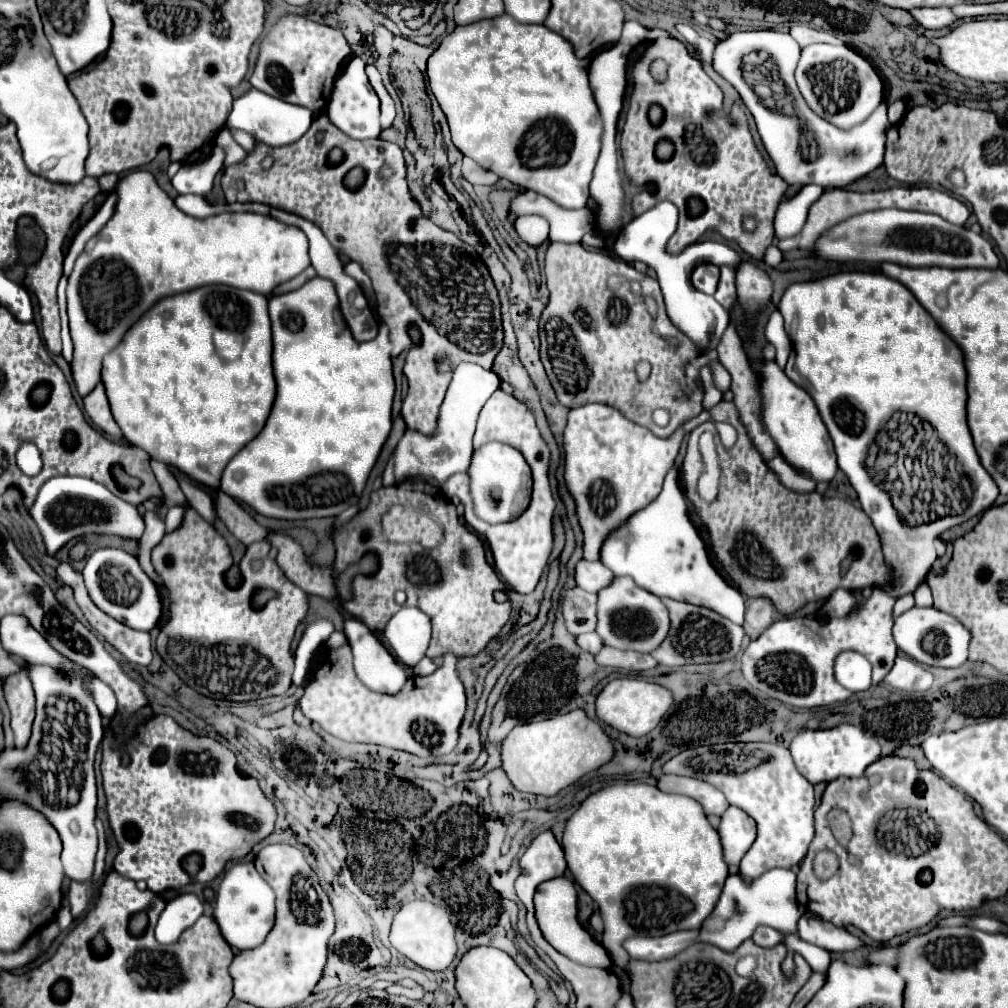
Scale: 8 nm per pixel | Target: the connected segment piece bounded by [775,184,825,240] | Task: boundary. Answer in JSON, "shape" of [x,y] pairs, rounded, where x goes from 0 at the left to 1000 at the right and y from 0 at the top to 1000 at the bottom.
{"shape":[[[801,183],[787,196],[777,198],[773,202],[773,208],[769,212],[769,234],[773,238],[775,236],[785,236],[785,234],[789,234],[797,226],[797,222],[801,218],[803,204],[809,198],[813,198],[816,188],[818,188],[816,185]]]}

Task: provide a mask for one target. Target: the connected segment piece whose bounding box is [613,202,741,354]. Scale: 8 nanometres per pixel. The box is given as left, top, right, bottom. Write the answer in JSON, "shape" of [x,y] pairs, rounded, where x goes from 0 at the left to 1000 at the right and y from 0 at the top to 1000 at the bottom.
{"shape":[[[656,200],[654,204],[648,204],[646,208],[628,216],[616,232],[614,230],[608,242],[608,250],[620,260],[640,260],[652,270],[652,278],[660,296],[664,317],[693,345],[695,351],[703,351],[705,347],[711,345],[717,327],[723,321],[723,312],[711,298],[689,288],[689,284],[686,282],[686,270],[691,262],[701,262],[701,260],[711,264],[731,266],[735,254],[729,246],[717,240],[693,240],[693,242],[686,242],[682,248],[678,248],[678,252],[662,252],[661,240],[672,227],[673,214],[673,206],[670,206],[666,200]]]}

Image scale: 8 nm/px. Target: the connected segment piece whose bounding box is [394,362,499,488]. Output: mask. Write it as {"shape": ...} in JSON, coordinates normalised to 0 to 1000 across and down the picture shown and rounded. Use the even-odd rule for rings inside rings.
{"shape":[[[459,359],[451,365],[449,377],[443,387],[443,395],[436,407],[436,425],[432,433],[416,433],[414,429],[402,429],[391,447],[391,473],[393,478],[422,476],[424,480],[438,484],[441,476],[453,468],[461,468],[469,448],[467,437],[473,421],[473,413],[483,395],[495,385],[491,369],[481,367],[473,361]]]}

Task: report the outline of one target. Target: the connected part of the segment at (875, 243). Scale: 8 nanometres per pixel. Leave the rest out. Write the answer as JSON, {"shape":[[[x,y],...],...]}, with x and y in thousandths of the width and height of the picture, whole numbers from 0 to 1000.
{"shape":[[[868,208],[846,214],[811,238],[811,254],[818,258],[888,260],[894,264],[938,264],[938,266],[991,266],[991,256],[981,238],[955,224],[947,224],[930,212],[900,208]]]}

